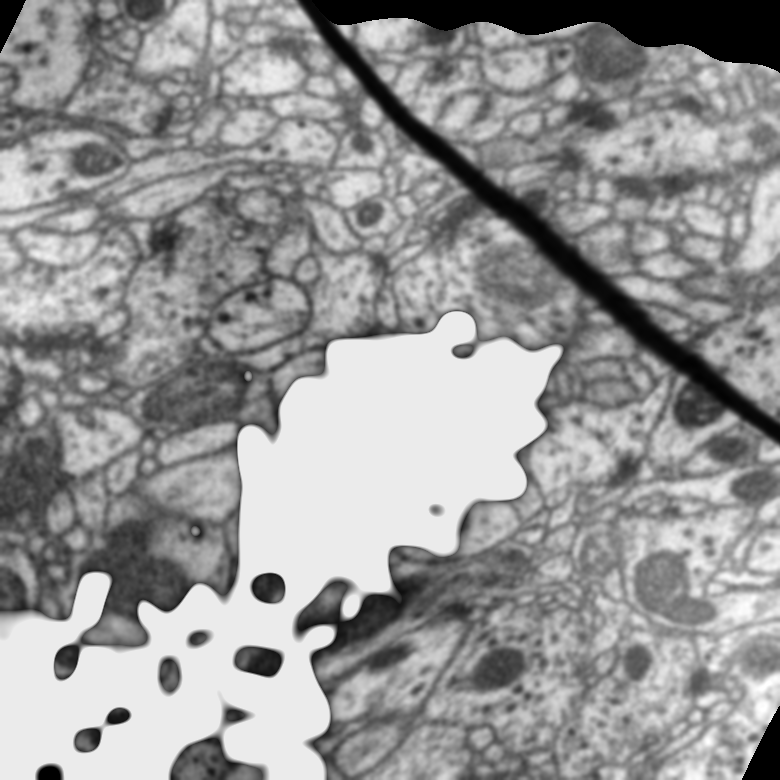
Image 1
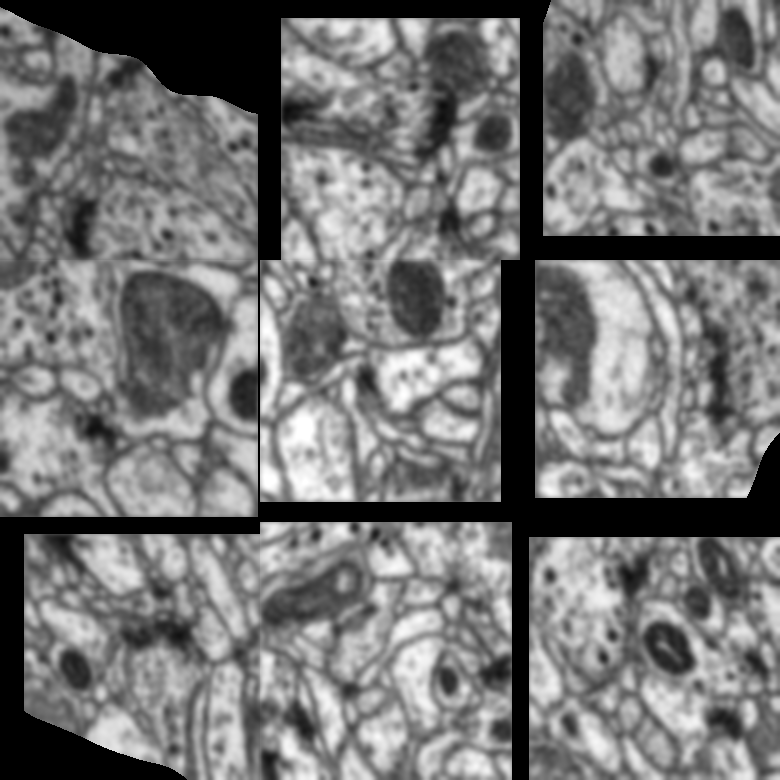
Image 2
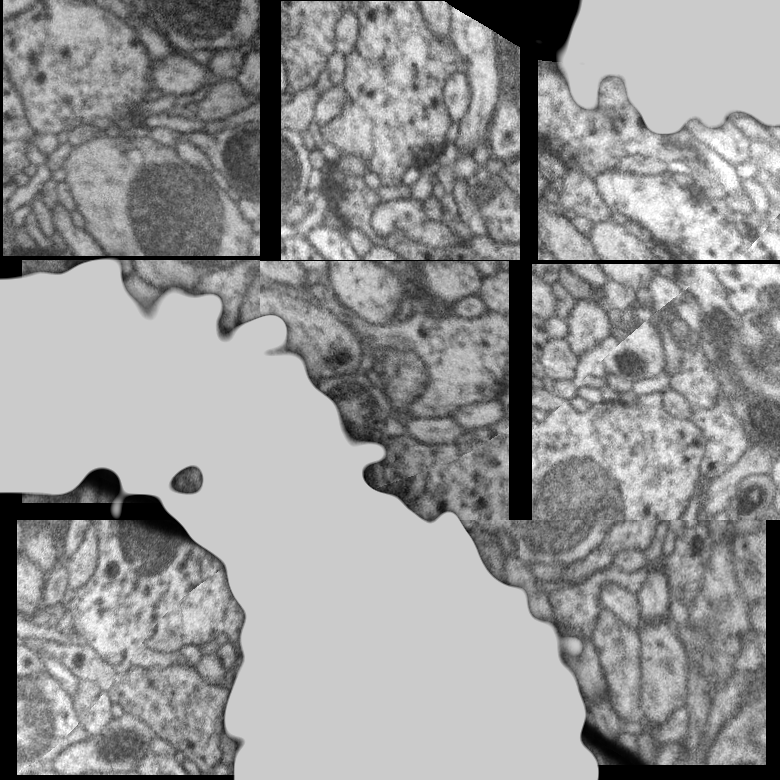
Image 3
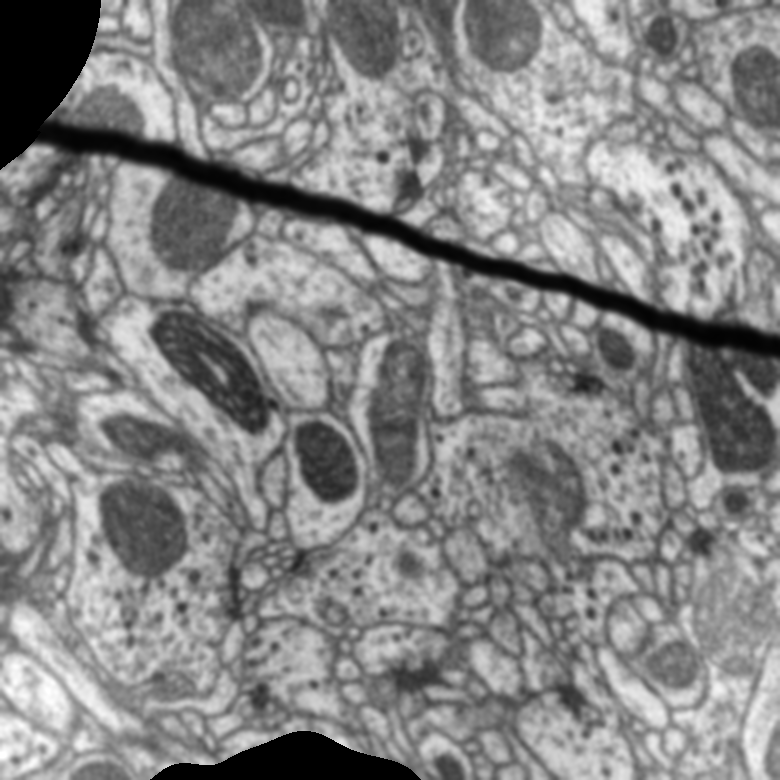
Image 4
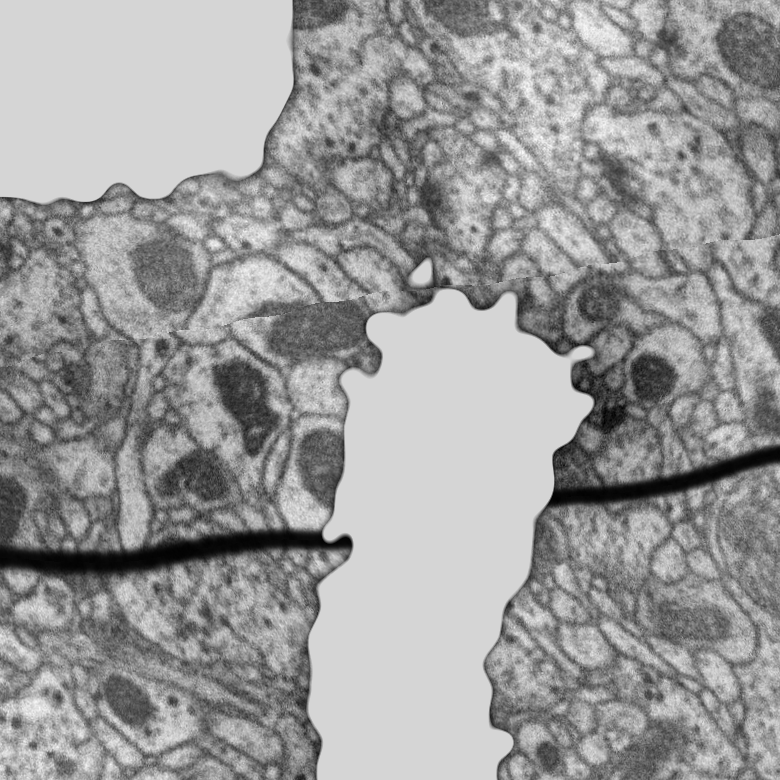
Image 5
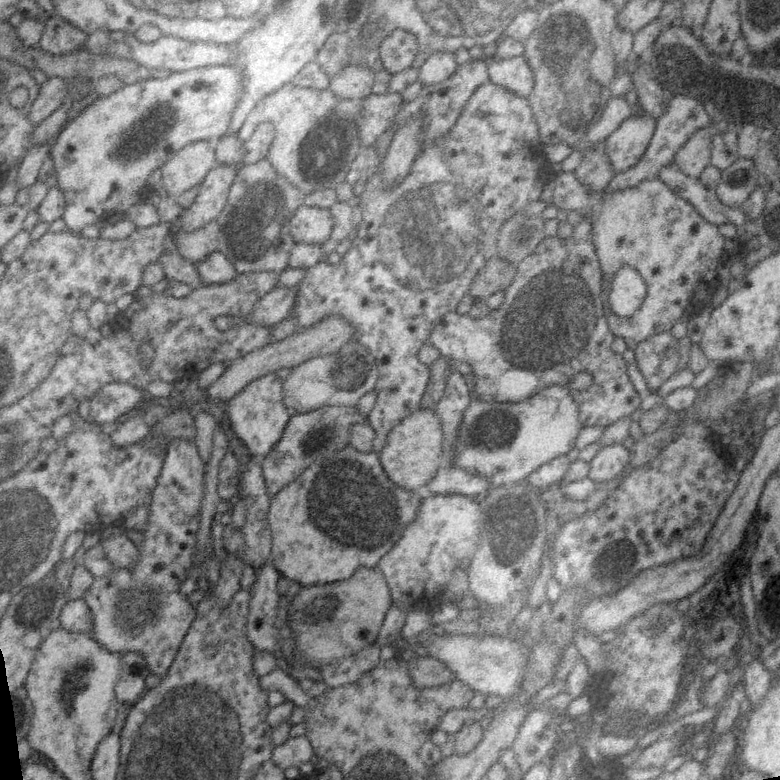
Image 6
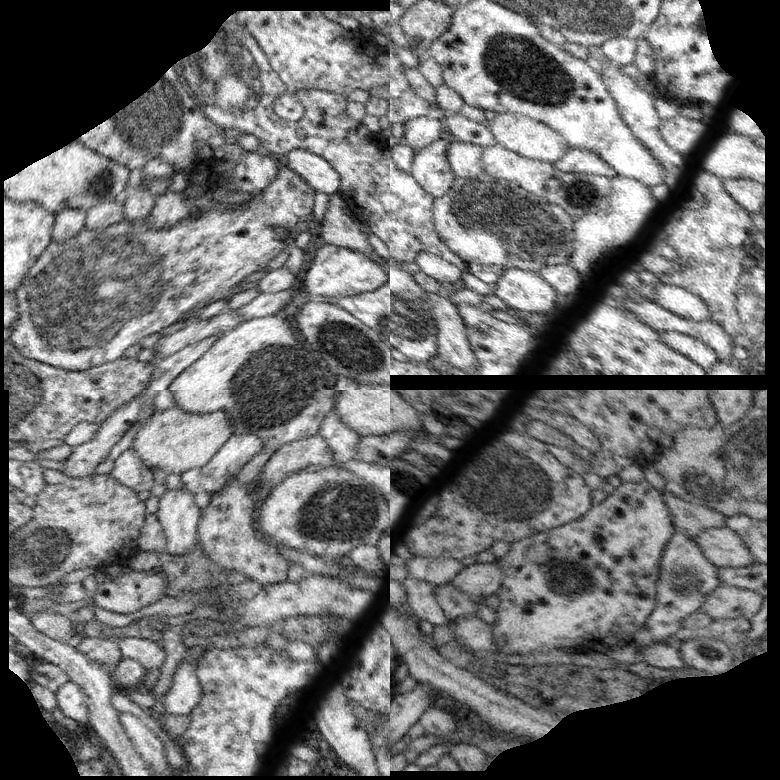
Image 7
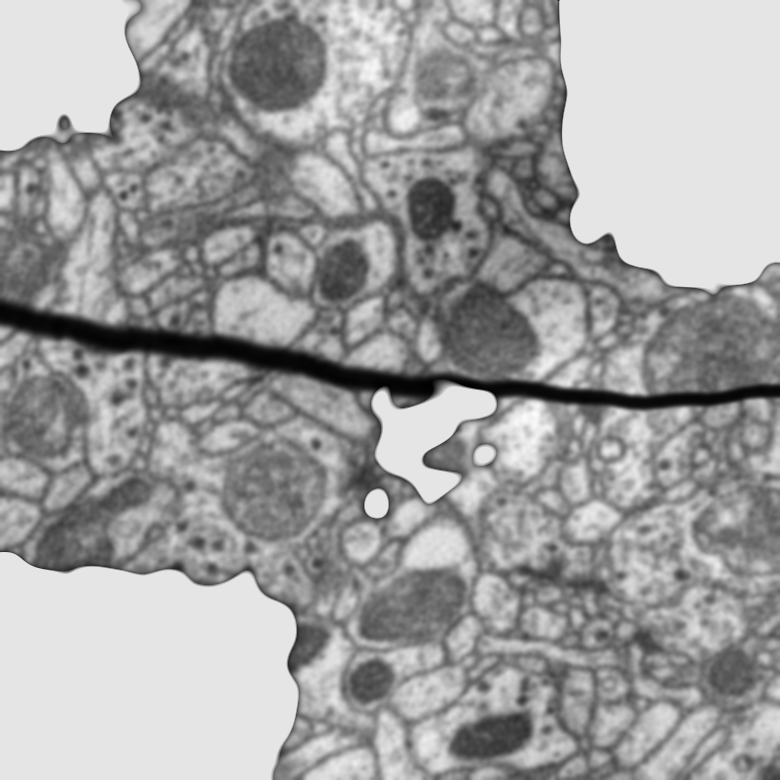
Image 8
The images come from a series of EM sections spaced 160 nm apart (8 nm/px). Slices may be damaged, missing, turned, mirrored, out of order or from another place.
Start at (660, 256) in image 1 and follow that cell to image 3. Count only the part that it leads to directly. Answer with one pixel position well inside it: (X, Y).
(655, 597)

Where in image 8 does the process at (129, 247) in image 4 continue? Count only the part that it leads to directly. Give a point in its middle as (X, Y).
(509, 261)

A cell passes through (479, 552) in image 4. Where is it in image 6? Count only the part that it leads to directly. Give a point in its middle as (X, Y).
(495, 275)

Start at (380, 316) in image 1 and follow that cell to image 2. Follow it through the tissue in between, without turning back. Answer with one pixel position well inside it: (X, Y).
(35, 380)

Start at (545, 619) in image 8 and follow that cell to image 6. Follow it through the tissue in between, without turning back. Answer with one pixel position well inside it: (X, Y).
(176, 268)

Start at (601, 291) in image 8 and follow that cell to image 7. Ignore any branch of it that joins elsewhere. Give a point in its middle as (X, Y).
(168, 370)

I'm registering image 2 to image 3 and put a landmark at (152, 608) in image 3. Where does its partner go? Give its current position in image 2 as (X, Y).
(159, 244)

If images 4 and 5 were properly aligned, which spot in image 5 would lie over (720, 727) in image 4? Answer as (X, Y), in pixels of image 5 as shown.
(778, 675)

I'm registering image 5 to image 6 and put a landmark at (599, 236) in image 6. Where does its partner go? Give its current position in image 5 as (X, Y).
(529, 616)

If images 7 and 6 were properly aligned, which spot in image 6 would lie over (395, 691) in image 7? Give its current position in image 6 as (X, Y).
(733, 450)

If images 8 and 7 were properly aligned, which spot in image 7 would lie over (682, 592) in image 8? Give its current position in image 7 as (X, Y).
(300, 69)

